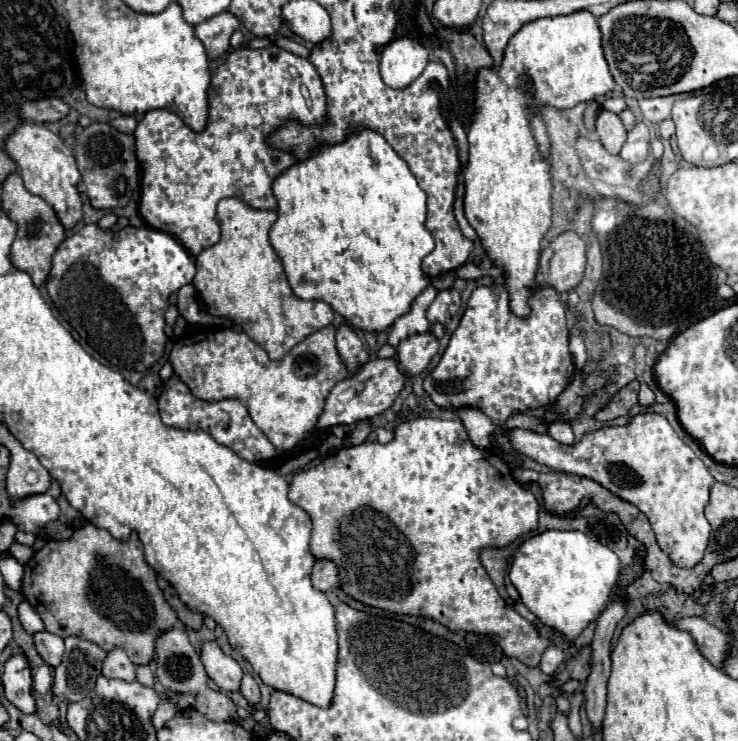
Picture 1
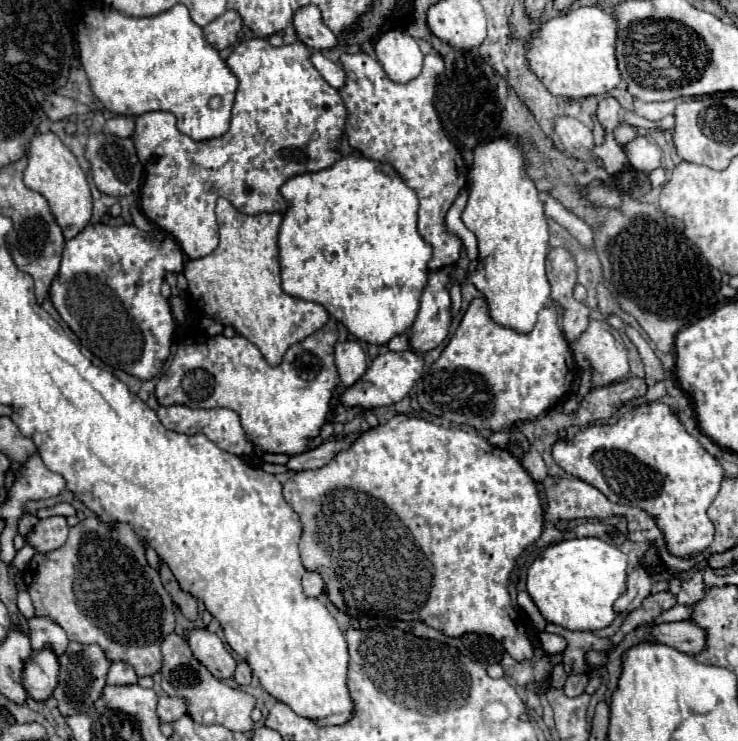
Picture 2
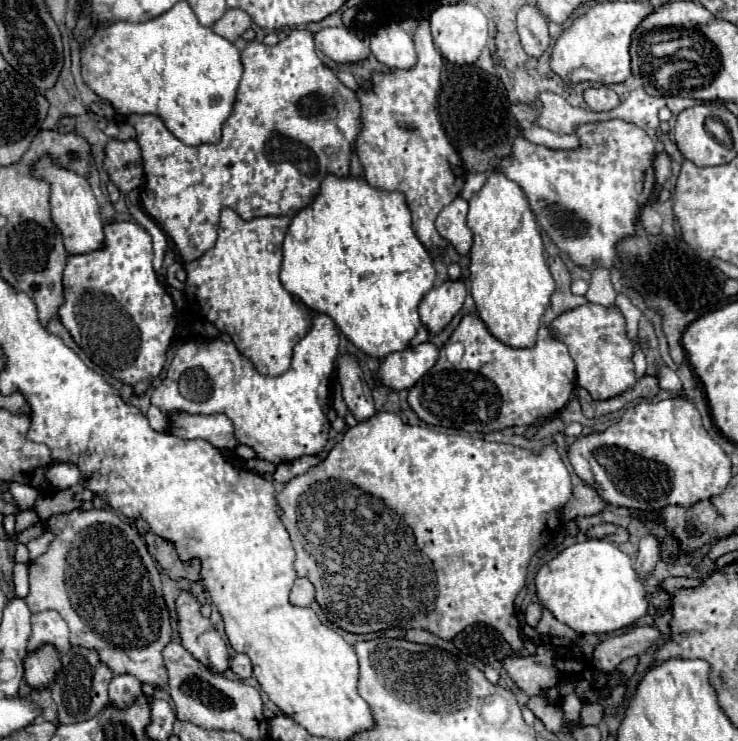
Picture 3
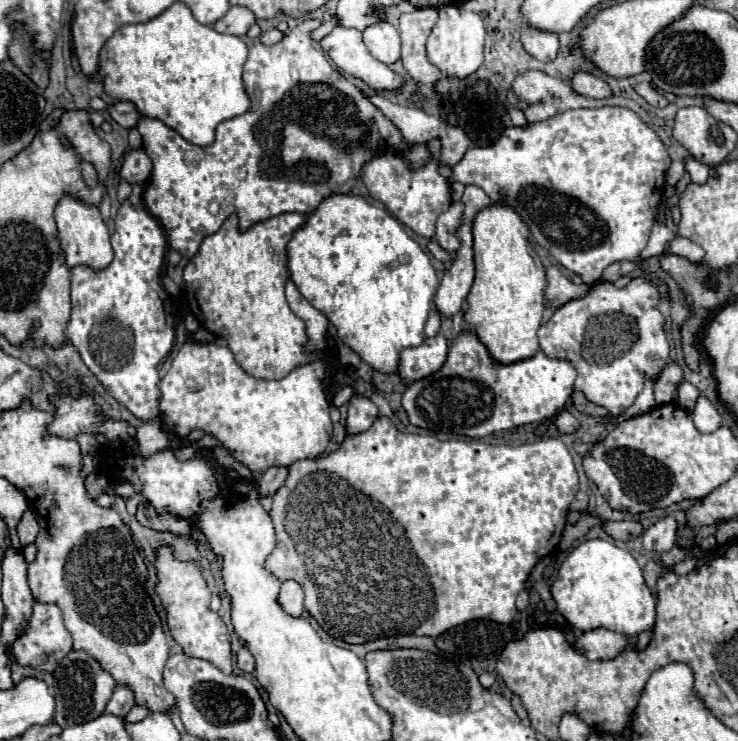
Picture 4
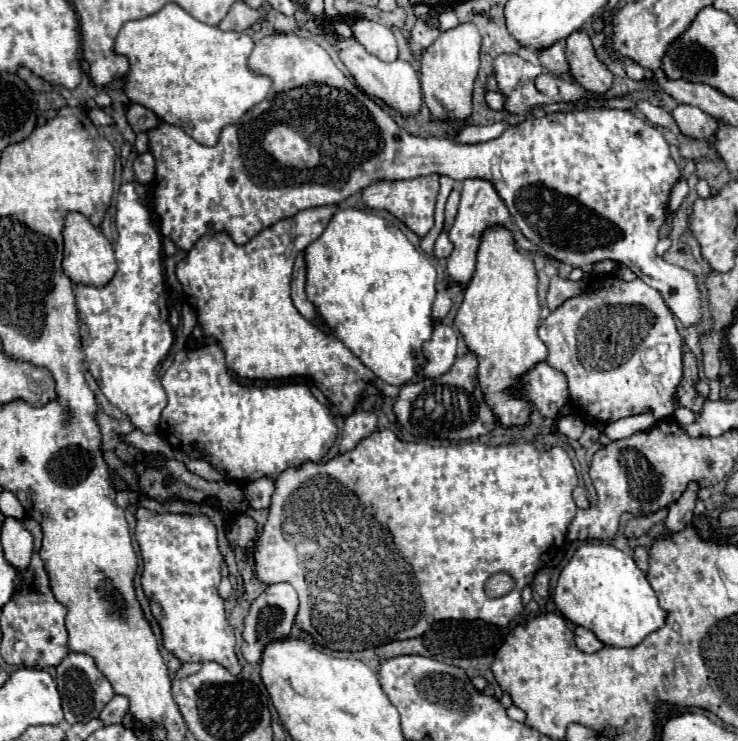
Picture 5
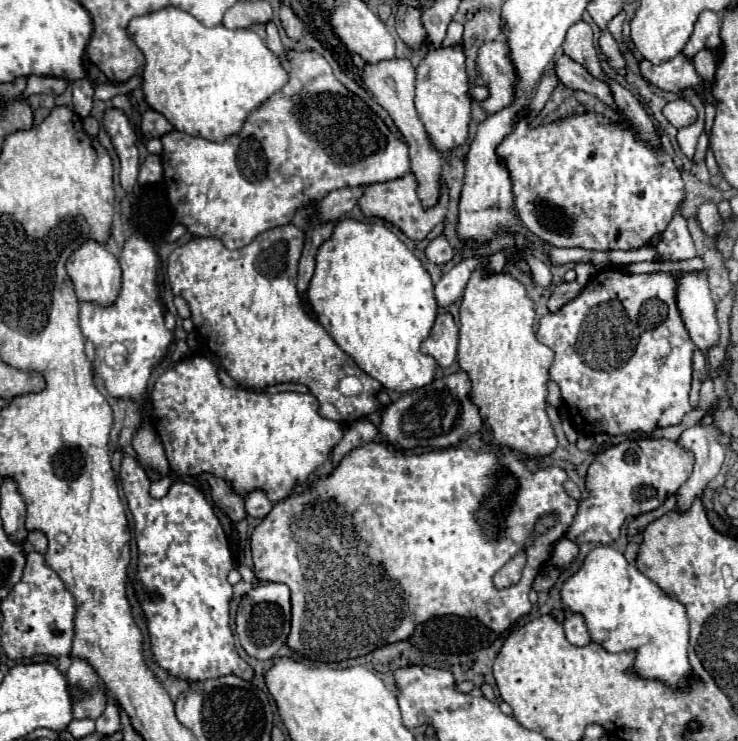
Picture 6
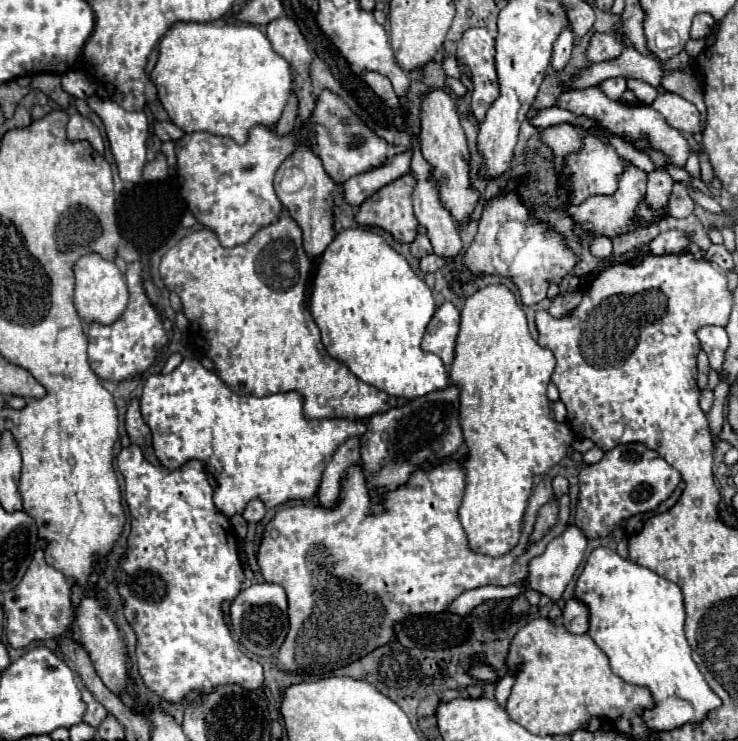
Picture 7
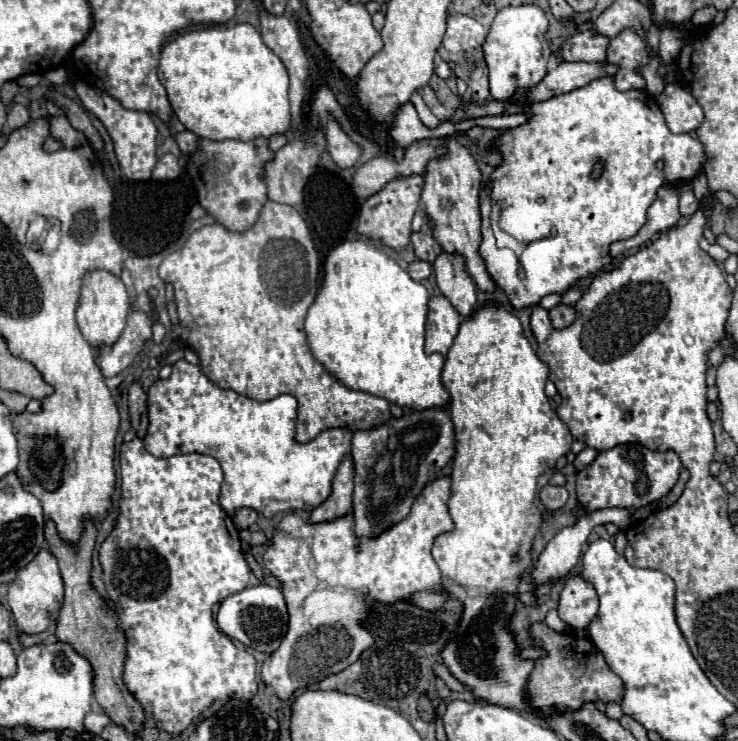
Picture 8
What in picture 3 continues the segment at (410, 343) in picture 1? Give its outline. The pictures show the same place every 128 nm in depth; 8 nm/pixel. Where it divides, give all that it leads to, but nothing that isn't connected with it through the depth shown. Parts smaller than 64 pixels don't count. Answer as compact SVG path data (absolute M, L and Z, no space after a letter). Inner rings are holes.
M464 278L446 280L442 286L432 288L422 304L420 304L420 318L430 334L438 334L442 328L448 326L452 316L462 308L466 298L466 282Z

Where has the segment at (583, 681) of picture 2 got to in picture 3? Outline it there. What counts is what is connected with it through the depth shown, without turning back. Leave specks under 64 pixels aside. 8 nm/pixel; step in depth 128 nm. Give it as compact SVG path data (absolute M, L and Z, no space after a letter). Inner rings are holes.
M570 694L562 700L562 710L564 710L564 722L568 724L578 724L580 722L580 710L582 710L582 700L578 700L576 694Z

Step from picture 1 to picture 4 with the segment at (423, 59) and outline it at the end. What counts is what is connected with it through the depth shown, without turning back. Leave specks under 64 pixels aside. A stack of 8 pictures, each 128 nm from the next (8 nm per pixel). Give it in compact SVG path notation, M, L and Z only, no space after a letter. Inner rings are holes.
M376 22L362 32L370 54L384 64L394 64L400 58L400 36L390 22Z

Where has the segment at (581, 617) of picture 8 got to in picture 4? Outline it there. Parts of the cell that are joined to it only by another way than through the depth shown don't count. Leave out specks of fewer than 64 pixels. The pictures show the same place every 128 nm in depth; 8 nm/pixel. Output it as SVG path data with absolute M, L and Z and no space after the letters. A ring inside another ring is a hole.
M604 628L584 632L576 640L576 648L590 660L610 660L618 656L626 644L632 644L632 640Z

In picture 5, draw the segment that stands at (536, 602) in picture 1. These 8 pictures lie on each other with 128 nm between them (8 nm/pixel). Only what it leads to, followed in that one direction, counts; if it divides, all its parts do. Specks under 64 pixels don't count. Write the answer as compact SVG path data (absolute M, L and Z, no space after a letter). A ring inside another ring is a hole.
M590 542L576 550L560 572L554 604L570 622L592 630L602 644L616 648L640 644L650 632L664 626L666 620L666 612L658 606L646 574L634 564L632 556L608 542Z

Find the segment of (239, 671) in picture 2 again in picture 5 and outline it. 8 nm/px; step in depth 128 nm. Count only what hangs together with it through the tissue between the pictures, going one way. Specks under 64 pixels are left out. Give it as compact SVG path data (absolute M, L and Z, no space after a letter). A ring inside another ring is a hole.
M270 584L248 608L248 614L244 618L244 632L242 632L242 654L250 664L258 664L262 658L264 648L272 640L280 640L290 634L294 616L298 610L298 594L292 584Z

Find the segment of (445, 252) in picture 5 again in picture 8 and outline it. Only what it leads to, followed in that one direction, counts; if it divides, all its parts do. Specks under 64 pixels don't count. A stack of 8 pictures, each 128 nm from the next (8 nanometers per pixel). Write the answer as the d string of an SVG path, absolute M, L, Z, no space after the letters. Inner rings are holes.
M416 260L416 262L410 262L410 264L408 264L406 272L412 276L412 280L420 282L420 280L424 280L424 278L428 278L428 276L430 276L430 272L432 272L432 266L430 266L428 262Z

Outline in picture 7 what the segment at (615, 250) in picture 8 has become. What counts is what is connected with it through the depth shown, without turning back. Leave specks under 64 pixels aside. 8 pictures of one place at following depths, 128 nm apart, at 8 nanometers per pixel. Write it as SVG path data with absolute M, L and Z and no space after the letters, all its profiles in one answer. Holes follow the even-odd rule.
M654 170L654 172L650 172L648 174L646 204L652 210L656 210L656 212L664 212L664 208L668 206L668 200L670 200L672 184L674 184L674 180L670 178L670 174L666 170ZM584 236L590 240L590 252L598 258L608 258L612 254L612 242L606 236Z

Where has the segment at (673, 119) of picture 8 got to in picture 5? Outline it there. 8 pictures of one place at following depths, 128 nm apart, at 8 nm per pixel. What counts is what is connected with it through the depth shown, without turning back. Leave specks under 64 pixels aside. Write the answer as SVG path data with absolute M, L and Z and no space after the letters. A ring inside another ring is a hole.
M678 104L672 110L672 118L684 136L694 138L694 140L704 140L710 144L714 142L718 122L716 122L716 118L702 112L700 108L690 106L690 104Z

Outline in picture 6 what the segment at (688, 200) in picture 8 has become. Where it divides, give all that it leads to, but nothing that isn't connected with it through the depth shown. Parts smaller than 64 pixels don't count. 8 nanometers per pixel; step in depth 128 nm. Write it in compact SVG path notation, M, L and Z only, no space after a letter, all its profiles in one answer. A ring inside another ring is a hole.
M584 112L580 116L570 116L562 122L550 124L550 126L518 126L512 130L512 134L508 138L504 138L504 142L498 146L498 156L506 162L510 176L512 176L512 192L514 192L514 204L518 208L518 214L522 218L522 222L536 234L540 236L544 242L550 242L556 248L570 248L570 246L578 246L578 248L586 248L586 250L636 250L648 244L648 240L658 234L660 230L664 230L668 226L668 222L672 220L674 212L680 208L680 204L684 202L684 182L680 172L676 170L672 158L664 152L652 152L648 150L646 144L638 142L634 136L634 130L626 124L614 124L608 118L604 118L602 114L590 114Z

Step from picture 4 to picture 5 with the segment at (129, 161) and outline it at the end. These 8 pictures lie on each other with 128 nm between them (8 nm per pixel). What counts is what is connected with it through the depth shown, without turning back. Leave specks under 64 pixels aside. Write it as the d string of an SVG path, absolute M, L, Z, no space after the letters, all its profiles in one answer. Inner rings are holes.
M150 152L140 154L134 160L134 174L136 174L136 182L140 184L150 184L154 180L154 172L156 172L156 164L154 164L154 156Z

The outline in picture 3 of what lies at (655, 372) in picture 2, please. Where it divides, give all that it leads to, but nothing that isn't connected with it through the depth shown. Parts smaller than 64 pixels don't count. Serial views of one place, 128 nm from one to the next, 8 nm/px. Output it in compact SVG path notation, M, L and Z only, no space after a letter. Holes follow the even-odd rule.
M594 268L592 278L590 278L590 286L586 292L586 300L602 304L602 306L612 306L614 298L616 298L616 290L610 282L610 270ZM660 366L658 374L660 378L660 388L662 390L670 390L670 392L682 392L682 380L678 378L678 374L674 370L670 370L668 366Z

